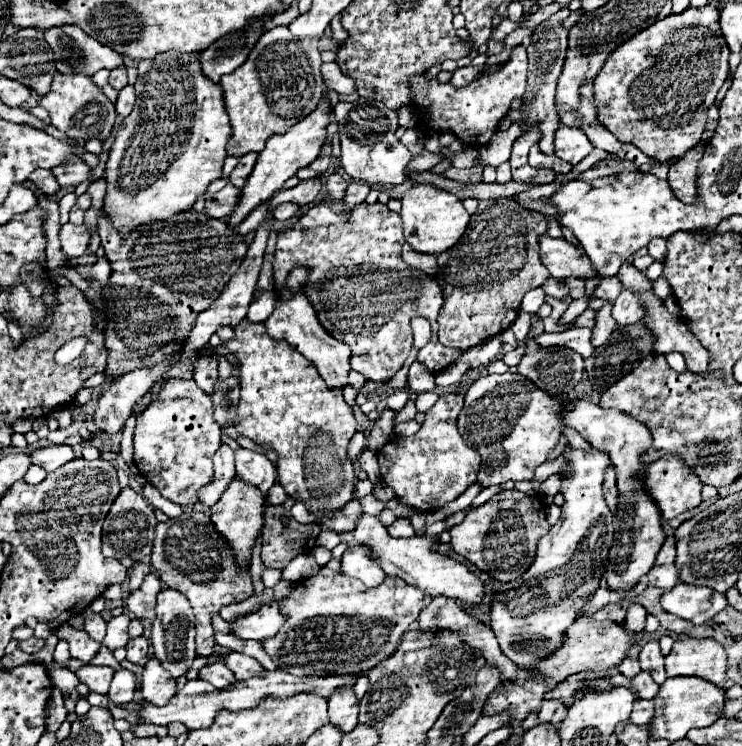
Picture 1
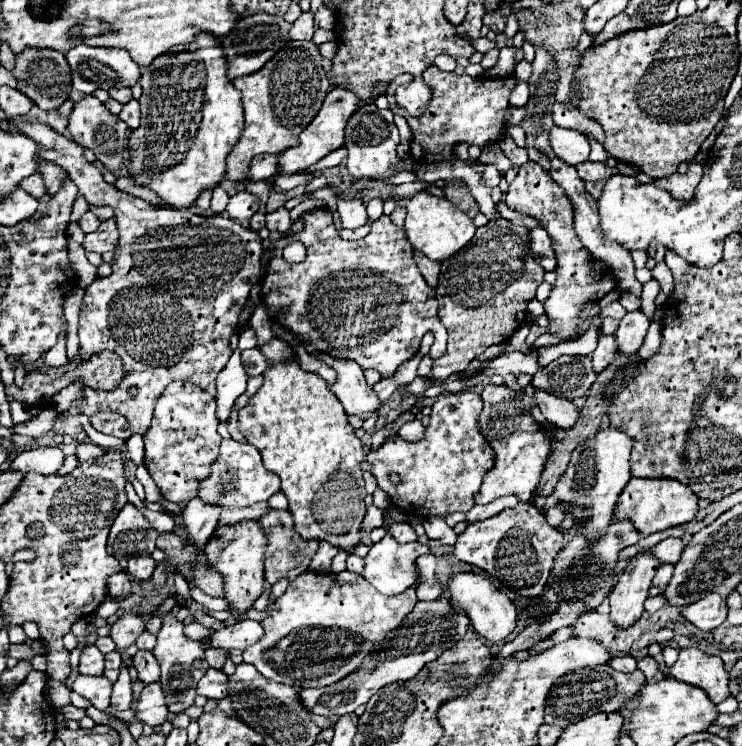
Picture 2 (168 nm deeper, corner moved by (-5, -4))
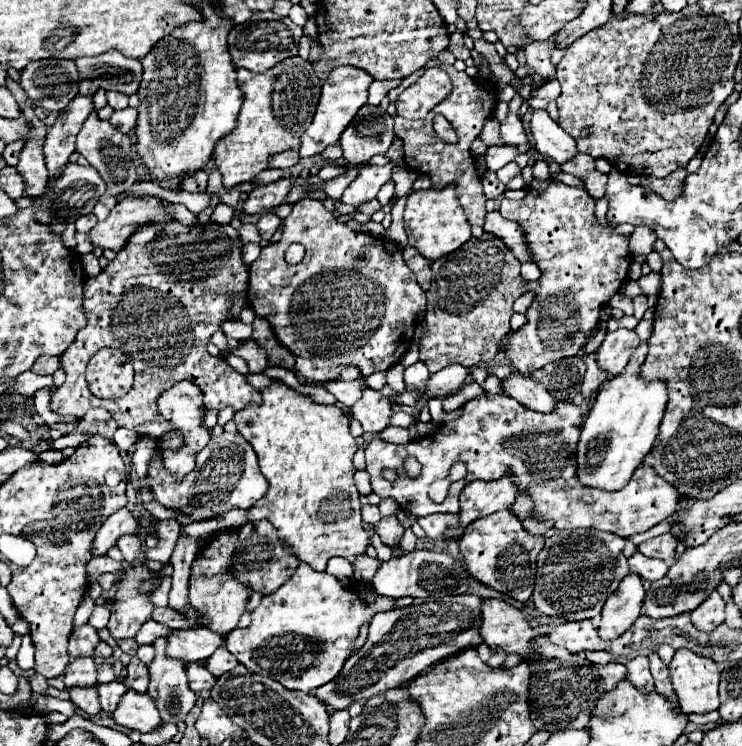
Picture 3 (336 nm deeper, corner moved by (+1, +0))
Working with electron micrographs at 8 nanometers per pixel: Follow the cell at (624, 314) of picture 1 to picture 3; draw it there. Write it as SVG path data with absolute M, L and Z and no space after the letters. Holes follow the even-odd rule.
M616 329L612 333L606 333L600 349L598 349L598 365L608 371L608 375L616 377L624 371L628 365L628 359L632 357L634 349L640 345L640 339L636 331L630 329Z

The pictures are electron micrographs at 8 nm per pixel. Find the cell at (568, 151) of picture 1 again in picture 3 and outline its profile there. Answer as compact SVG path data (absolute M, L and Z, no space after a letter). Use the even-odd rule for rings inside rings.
M538 109L532 113L530 131L534 135L536 149L542 155L550 155L556 163L566 163L578 155L574 137L570 137L556 121L552 121L548 111Z

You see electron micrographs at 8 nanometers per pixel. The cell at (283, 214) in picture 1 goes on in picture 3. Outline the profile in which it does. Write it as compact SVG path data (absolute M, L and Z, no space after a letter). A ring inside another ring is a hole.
M266 211L266 213L258 219L256 225L258 225L258 231L260 231L262 239L270 241L270 237L274 235L274 231L276 231L278 225L280 225L280 217L278 217L274 211Z

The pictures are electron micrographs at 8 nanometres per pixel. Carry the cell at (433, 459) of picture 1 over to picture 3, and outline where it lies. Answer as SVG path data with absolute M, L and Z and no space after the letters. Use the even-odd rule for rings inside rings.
M480 395L474 397L470 401L466 401L460 407L460 417L442 423L434 435L426 435L414 441L408 441L406 445L394 445L388 441L382 441L378 435L368 443L368 447L364 447L366 453L366 471L370 473L370 481L372 481L372 489L378 497L394 497L396 503L408 511L410 515L416 517L424 517L424 515L432 515L432 513L458 513L460 505L458 505L458 497L460 491L464 489L464 485L468 485L470 481L476 479L498 479L508 471L512 471L512 475L516 477L518 489L524 491L528 489L534 501L534 517L538 515L540 521L552 519L556 529L578 529L578 527L592 527L598 531L610 531L616 533L620 537L630 537L636 533L644 533L650 527L658 525L660 521L668 519L670 515L674 515L674 511L678 511L678 491L674 491L674 487L670 487L670 483L666 483L664 479L660 479L650 467L640 465L630 483L614 493L602 491L602 489L592 489L592 487L584 487L578 479L576 479L576 459L574 459L574 451L576 451L576 443L580 437L580 427L582 427L582 409L574 403L558 403L556 409L552 413L536 413L530 411L528 407L522 407L516 399L510 399L506 395ZM408 457L416 457L418 463L422 465L422 471L418 477L410 477L406 473L406 459ZM454 461L464 461L468 467L468 475L462 481L456 481L450 485L448 497L442 503L434 503L428 497L428 487L432 485L432 481L436 479L444 479L452 467ZM384 467L396 469L398 471L398 479L394 483L382 479L380 471Z

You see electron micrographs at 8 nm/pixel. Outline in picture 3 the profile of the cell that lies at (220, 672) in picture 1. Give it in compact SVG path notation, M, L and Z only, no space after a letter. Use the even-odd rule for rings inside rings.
M188 663L188 685L194 693L200 693L204 689L212 689L216 683L216 677L210 675L210 671L202 663Z

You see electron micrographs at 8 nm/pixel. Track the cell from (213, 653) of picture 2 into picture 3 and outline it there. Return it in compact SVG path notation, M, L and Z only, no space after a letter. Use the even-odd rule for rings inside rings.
M220 647L218 651L214 651L214 655L210 655L210 659L206 659L206 669L216 677L230 671L234 665L238 665L238 661L226 647Z

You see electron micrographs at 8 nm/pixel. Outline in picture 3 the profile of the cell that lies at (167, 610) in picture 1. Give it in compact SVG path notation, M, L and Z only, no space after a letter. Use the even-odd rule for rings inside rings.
M158 637L154 643L156 657L150 663L150 687L148 695L156 701L162 721L180 723L194 707L196 695L188 687L186 663L182 659L170 659L166 651L166 637Z

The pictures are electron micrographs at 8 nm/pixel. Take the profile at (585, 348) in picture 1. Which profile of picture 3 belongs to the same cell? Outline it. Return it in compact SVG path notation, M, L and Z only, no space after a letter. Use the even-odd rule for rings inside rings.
M450 365L438 373L430 375L428 387L426 387L426 395L428 397L446 397L452 391L458 391L464 387L466 381L470 381L472 369L462 367L462 365Z

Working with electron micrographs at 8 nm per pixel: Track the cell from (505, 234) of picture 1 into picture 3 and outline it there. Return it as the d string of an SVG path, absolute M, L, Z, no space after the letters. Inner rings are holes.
M486 233L482 239L472 237L468 243L464 243L454 253L440 257L432 263L434 281L432 287L426 291L428 297L428 309L426 309L426 325L428 333L422 335L422 329L416 327L414 339L420 347L420 359L428 365L430 373L436 373L452 363L460 363L464 367L474 367L482 361L492 361L492 357L498 351L500 339L510 331L510 317L512 317L512 303L516 297L520 297L526 291L528 281L520 275L520 263L514 259L510 247L502 243L502 239L496 239L496 235Z

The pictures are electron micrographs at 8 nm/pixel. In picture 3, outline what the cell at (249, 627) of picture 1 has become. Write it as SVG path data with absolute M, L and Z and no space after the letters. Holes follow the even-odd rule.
M196 627L196 629L174 629L168 635L168 647L166 655L176 657L182 661L202 661L208 659L218 647L222 647L226 641L222 635L210 631L208 627Z

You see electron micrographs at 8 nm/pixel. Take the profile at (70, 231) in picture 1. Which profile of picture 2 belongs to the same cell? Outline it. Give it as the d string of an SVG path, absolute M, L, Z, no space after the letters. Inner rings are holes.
M108 219L104 223L100 223L98 231L88 233L82 247L86 251L96 251L96 253L106 253L106 251L114 251L118 245L118 227L116 227L116 219Z

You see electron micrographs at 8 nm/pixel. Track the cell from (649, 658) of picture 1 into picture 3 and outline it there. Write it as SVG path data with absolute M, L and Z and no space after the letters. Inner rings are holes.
M634 657L632 661L626 663L626 667L628 667L626 679L630 683L634 683L642 691L654 689L654 681L652 681L652 675L650 675L650 669L648 669L648 657Z

